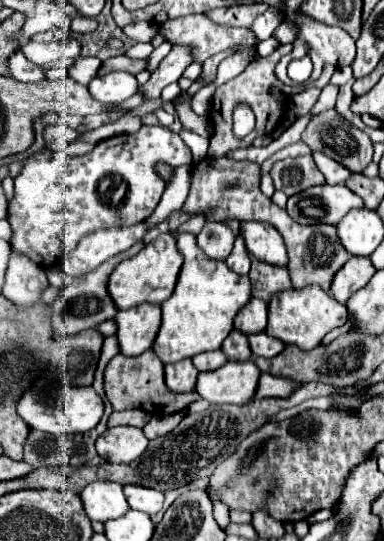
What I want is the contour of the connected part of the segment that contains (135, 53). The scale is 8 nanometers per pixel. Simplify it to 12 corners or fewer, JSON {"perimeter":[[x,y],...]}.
{"perimeter":[[137,43],[126,52],[133,59],[147,58],[154,47]]}

